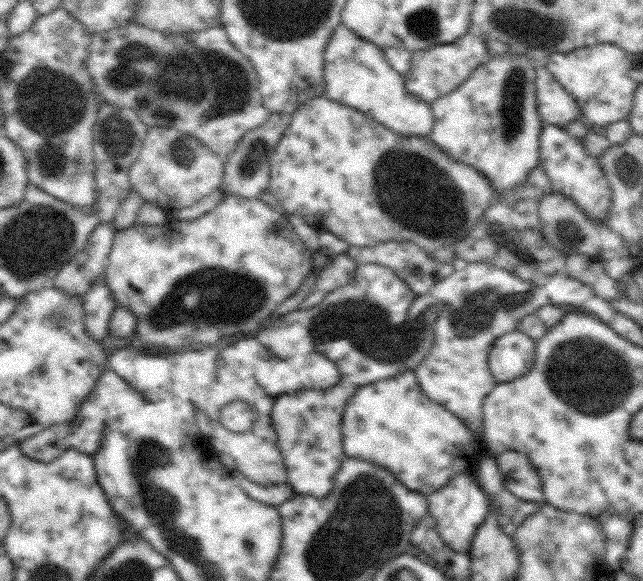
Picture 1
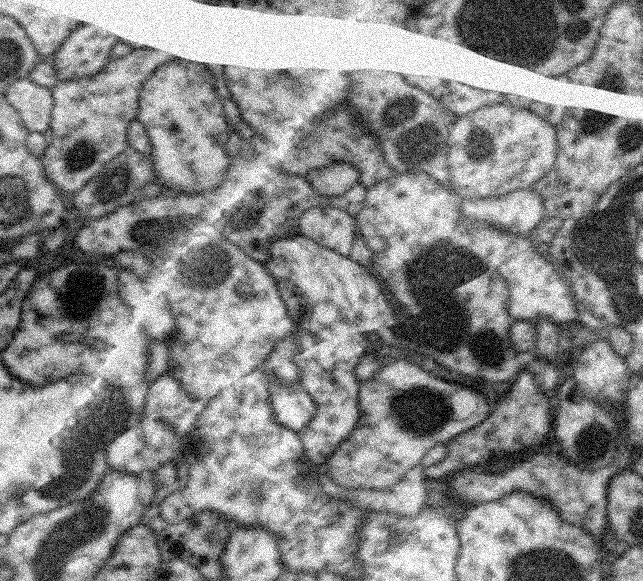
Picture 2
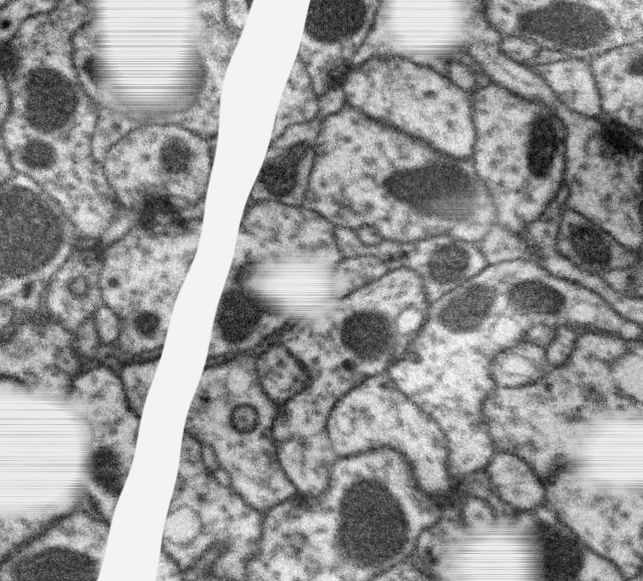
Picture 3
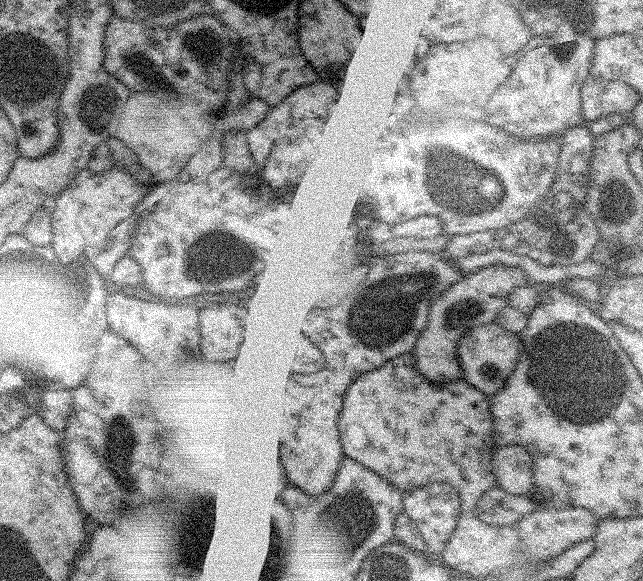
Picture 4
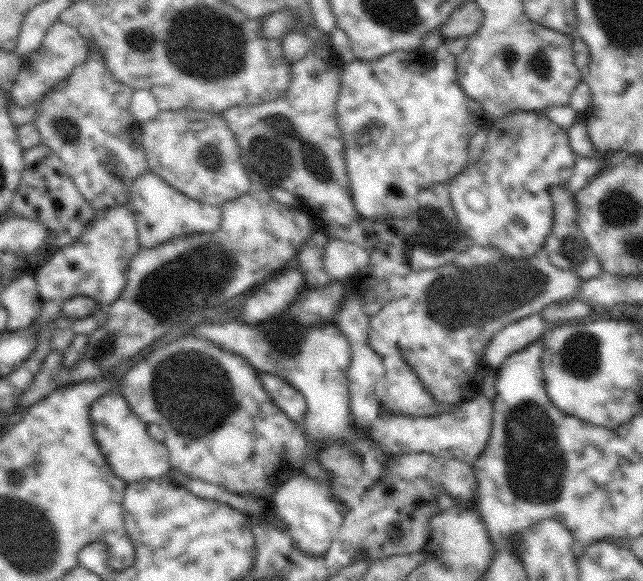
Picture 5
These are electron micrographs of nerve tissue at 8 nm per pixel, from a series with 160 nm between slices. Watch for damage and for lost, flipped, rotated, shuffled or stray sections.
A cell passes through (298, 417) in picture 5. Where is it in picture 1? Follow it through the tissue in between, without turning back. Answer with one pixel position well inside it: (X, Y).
(391, 423)

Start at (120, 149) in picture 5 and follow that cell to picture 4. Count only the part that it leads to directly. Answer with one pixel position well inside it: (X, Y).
(22, 50)

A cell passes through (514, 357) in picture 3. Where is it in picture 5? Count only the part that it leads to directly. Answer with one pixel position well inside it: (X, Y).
(514, 338)

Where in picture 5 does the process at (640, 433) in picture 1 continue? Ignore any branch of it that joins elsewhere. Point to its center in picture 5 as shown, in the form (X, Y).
(541, 465)

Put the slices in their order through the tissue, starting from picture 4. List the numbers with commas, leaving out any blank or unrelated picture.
4, 1, 3, 2, 5

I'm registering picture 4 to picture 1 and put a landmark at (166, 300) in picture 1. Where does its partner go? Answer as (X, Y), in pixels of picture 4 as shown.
(153, 261)

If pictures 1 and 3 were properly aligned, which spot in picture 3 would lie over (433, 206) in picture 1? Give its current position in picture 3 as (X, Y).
(469, 207)

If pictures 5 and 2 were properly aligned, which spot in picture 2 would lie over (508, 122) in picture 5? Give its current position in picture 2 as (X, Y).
(200, 88)

